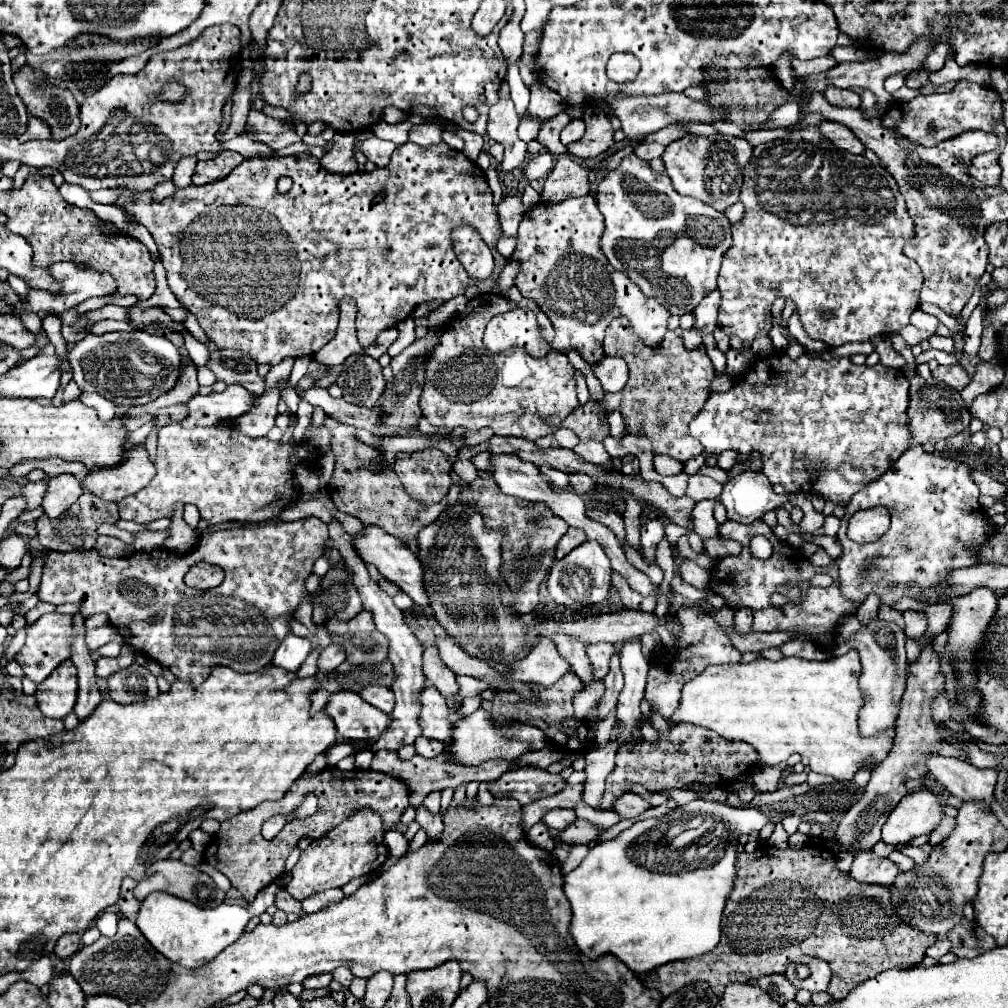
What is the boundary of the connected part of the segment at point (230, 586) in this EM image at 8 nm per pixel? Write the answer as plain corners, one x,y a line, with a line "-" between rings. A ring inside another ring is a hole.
304,518
296,522
244,526
236,530
220,530
200,536
196,550
188,554
176,554
166,548
152,552
134,552
124,558
106,558
96,550
88,552
46,552
42,580
38,586
38,600
54,606
68,602
82,602
80,614
90,618
94,612
106,612
110,624
136,652
142,652
166,666
186,684
202,684
212,664
226,664
236,672
256,672
264,664
272,662
272,656
290,628
280,630
280,620
288,624
300,608
306,592
306,578
312,574
314,560
326,554
328,524
318,518
-
204,560
218,564
226,578
218,590
200,592
184,584
186,568
194,562

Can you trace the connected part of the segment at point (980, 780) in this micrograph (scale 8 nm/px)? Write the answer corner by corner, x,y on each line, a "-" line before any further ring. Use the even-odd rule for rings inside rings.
930,754
926,758
930,774
948,788
950,794
964,802
984,802
986,810
992,812
992,794
996,786
996,770
980,770
966,760
946,758

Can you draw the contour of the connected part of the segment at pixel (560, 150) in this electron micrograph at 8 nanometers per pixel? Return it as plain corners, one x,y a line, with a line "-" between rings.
566,112
558,114
556,118
548,120
542,124
540,132
538,132
538,138
540,138
540,144
546,146
554,156
560,156
566,152
566,146
560,142
560,130
564,128
564,124
570,122
570,116

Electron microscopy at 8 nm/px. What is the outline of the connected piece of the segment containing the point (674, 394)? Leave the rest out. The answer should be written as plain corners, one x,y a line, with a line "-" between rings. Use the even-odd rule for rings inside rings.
620,316
610,322
610,326
606,328
604,350
606,354
620,356
628,362
628,384
616,394
606,394
604,404
596,404
594,400
590,400
586,406
574,408
556,428
570,428
580,440
602,442
608,436
606,416
610,410
618,408
632,434
644,428
646,436
652,440
656,454
668,454
680,462
700,456
704,450
700,442
688,432
688,424
692,416
696,416
696,412
700,412
700,408
704,406
710,394
708,386
714,380
714,366
704,346
696,350
686,350
682,346
682,338
678,338
674,332
666,334
664,346
660,350
650,350
648,346
636,340
640,338
630,330
628,320

